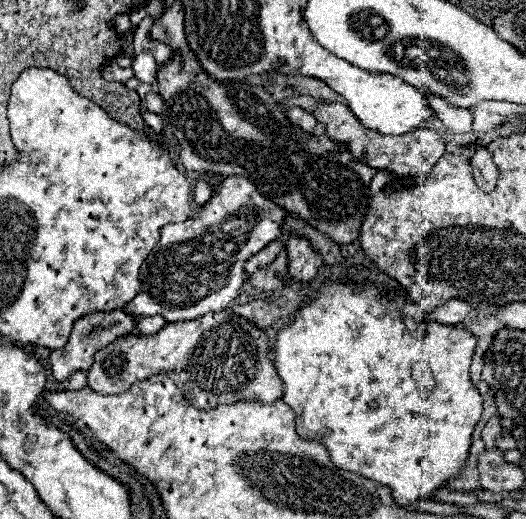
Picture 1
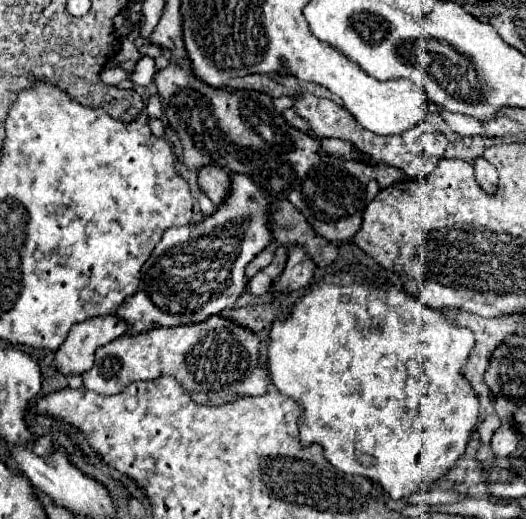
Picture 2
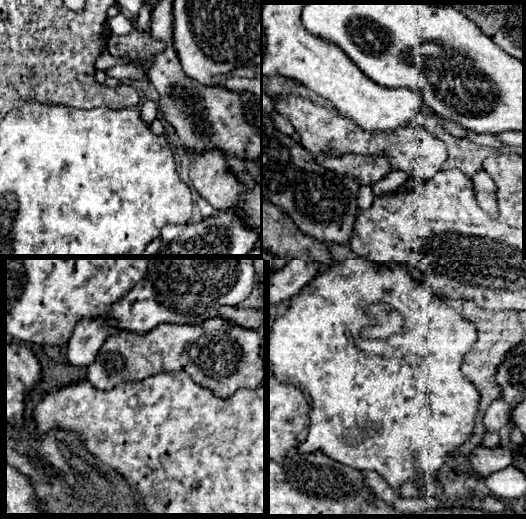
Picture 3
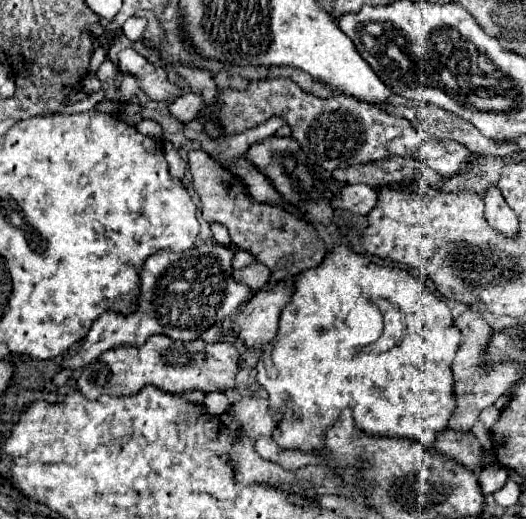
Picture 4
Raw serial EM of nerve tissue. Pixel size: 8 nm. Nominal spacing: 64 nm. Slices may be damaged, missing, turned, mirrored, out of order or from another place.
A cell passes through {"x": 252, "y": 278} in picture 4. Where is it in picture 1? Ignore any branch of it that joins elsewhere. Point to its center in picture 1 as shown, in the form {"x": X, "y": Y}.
{"x": 260, "y": 260}

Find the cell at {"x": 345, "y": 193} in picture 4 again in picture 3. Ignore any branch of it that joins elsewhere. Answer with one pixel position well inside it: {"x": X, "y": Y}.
{"x": 366, "y": 196}

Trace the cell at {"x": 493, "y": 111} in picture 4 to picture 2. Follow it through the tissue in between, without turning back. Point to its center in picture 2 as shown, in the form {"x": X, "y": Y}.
{"x": 374, "y": 15}

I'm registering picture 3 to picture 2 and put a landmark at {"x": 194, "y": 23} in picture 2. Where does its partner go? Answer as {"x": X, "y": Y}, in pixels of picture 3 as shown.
{"x": 190, "y": 17}

